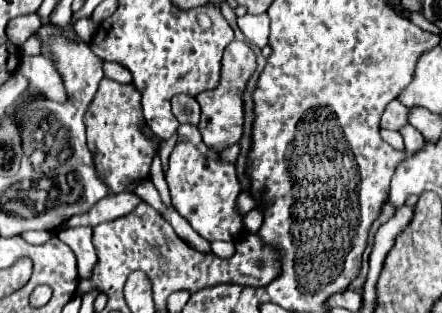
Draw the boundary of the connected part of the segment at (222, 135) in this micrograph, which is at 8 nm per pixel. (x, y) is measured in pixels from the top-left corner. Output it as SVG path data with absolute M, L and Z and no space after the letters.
M233 40L223 54L223 70L221 70L221 82L215 90L207 90L201 92L197 96L197 102L201 106L201 122L199 122L199 130L203 132L203 142L213 148L215 152L221 152L233 144L239 142L239 138L243 136L243 122L245 122L245 112L243 112L243 92L245 86L251 78L251 74L257 68L257 60L255 60L255 52L249 48L247 42L241 40Z

